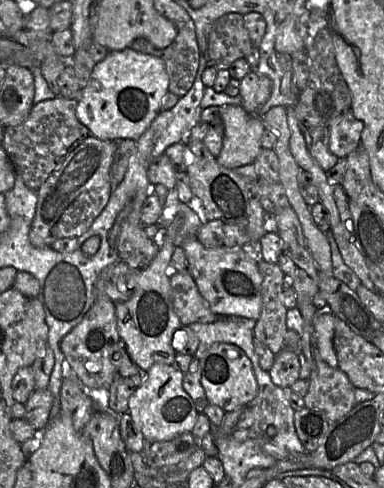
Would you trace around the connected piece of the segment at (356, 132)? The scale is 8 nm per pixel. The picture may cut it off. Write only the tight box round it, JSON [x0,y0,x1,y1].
[329,110,364,159]

